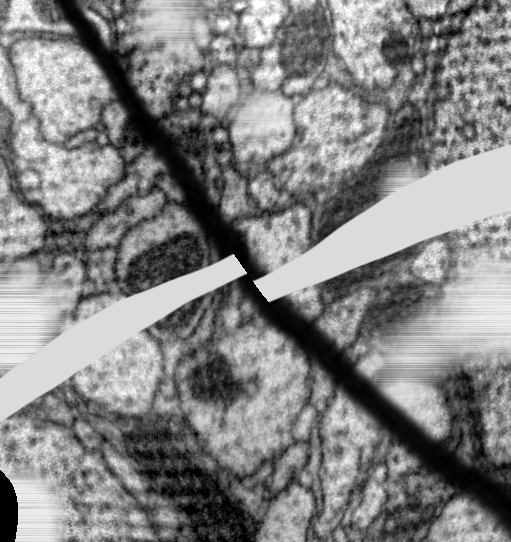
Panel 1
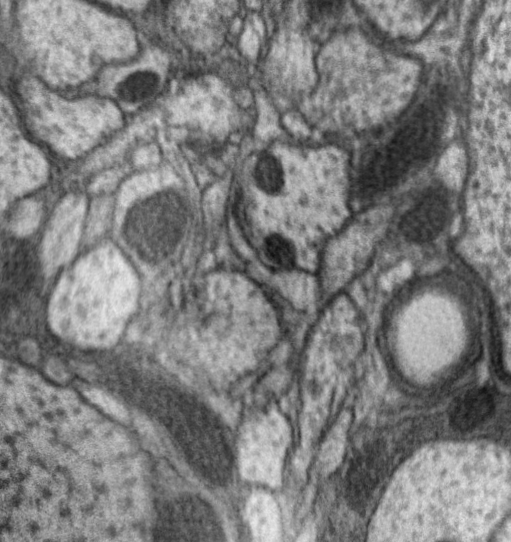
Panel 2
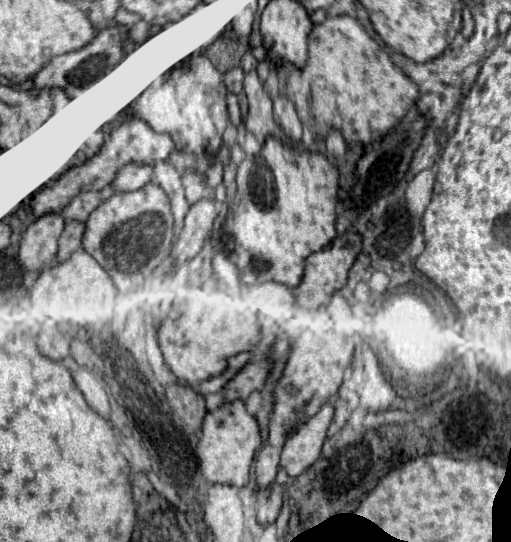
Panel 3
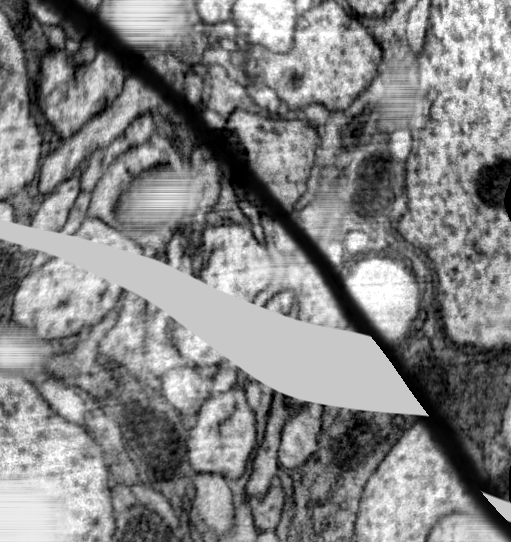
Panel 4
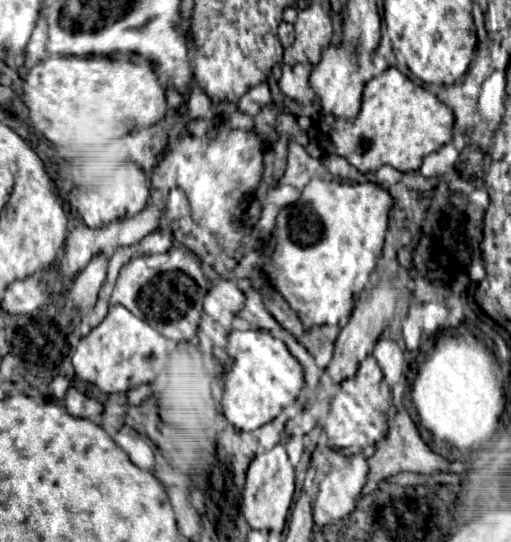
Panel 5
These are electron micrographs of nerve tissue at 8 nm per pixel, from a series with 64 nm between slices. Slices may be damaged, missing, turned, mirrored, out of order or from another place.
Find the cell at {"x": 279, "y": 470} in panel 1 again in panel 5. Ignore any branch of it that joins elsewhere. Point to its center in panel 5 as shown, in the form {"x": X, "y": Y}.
{"x": 302, "y": 425}

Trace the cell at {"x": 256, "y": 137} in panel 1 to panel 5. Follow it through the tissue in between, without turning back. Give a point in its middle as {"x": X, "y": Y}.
{"x": 332, "y": 82}

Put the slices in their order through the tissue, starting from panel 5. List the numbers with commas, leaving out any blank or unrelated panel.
5, 4, 3, 2, 1

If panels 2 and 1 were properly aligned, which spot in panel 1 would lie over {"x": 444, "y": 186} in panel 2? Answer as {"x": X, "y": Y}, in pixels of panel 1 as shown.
{"x": 423, "y": 277}

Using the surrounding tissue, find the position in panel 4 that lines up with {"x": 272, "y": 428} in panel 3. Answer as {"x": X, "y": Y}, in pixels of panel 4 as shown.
{"x": 269, "y": 424}

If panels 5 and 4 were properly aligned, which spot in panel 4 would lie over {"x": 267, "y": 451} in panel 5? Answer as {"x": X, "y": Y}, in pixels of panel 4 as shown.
{"x": 224, "y": 390}

